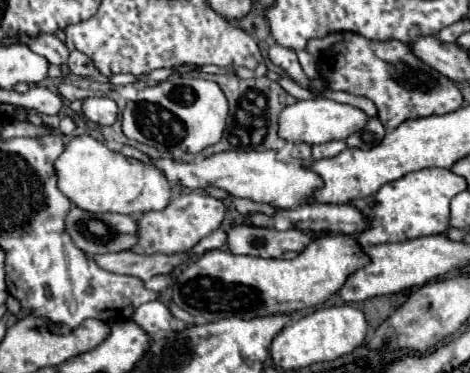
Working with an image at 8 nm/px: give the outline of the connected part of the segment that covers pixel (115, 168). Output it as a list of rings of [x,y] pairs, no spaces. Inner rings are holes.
[[[81,134],[73,136],[65,152],[55,162],[59,190],[79,208],[101,214],[101,212],[117,212],[117,214],[133,214],[143,216],[151,210],[163,210],[171,198],[171,184],[165,174],[153,164],[143,164],[135,158],[125,158],[121,152],[107,148],[105,142]]]

